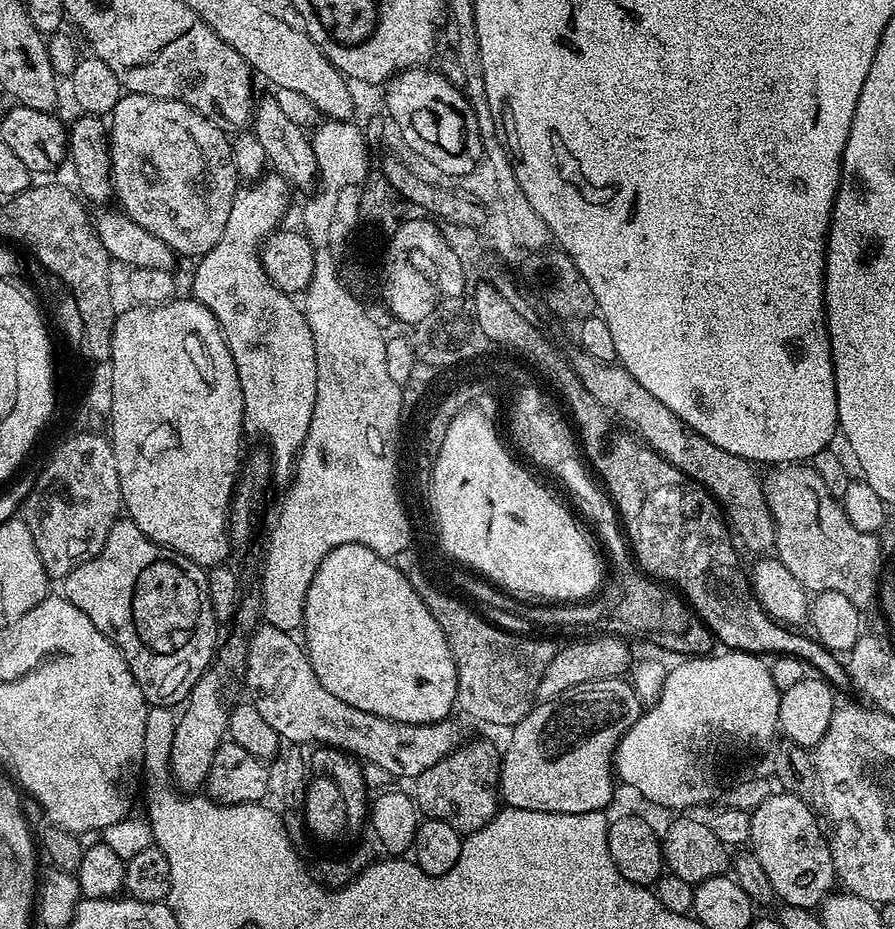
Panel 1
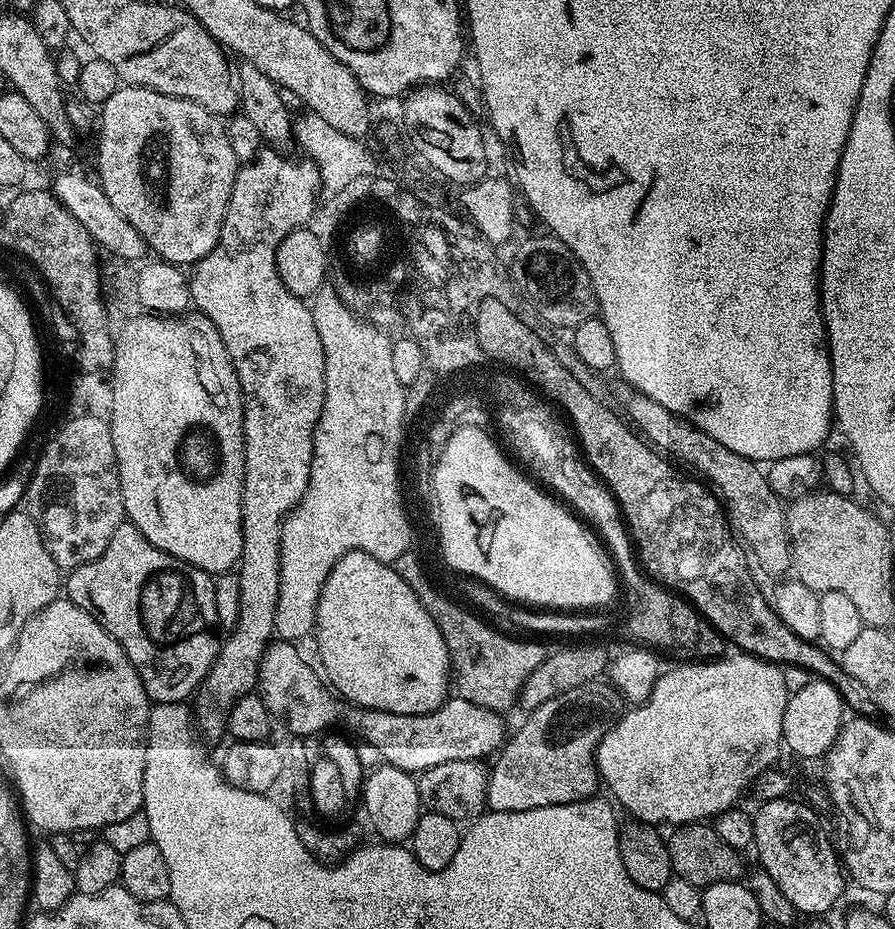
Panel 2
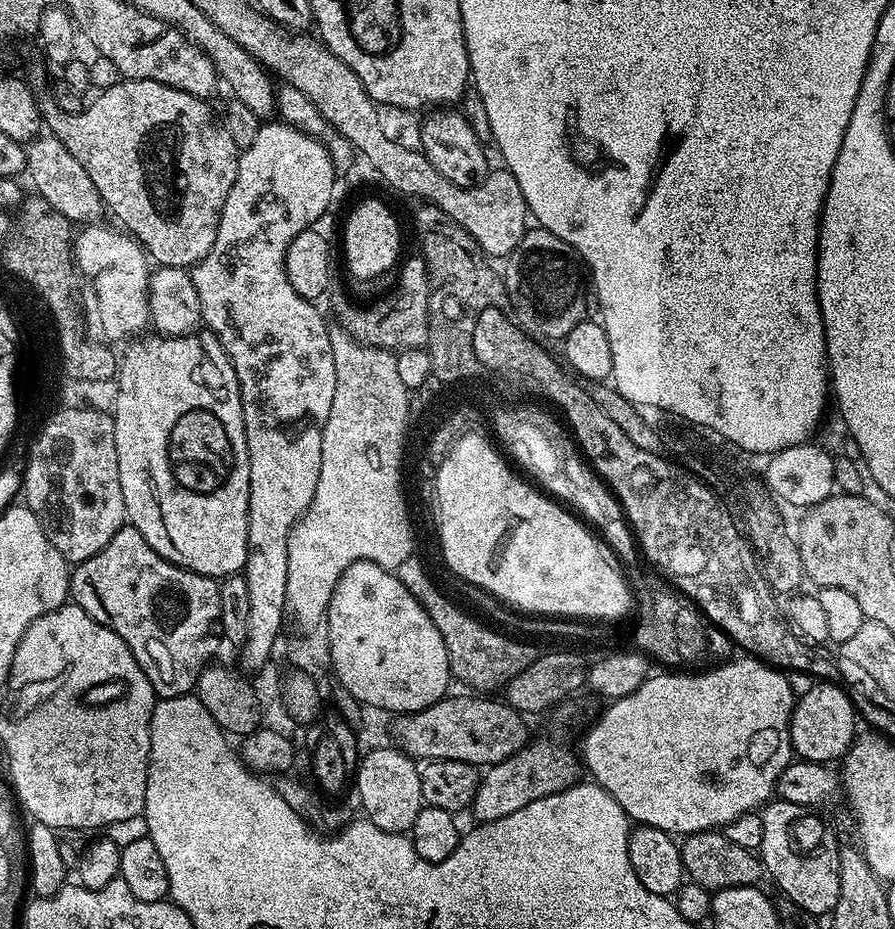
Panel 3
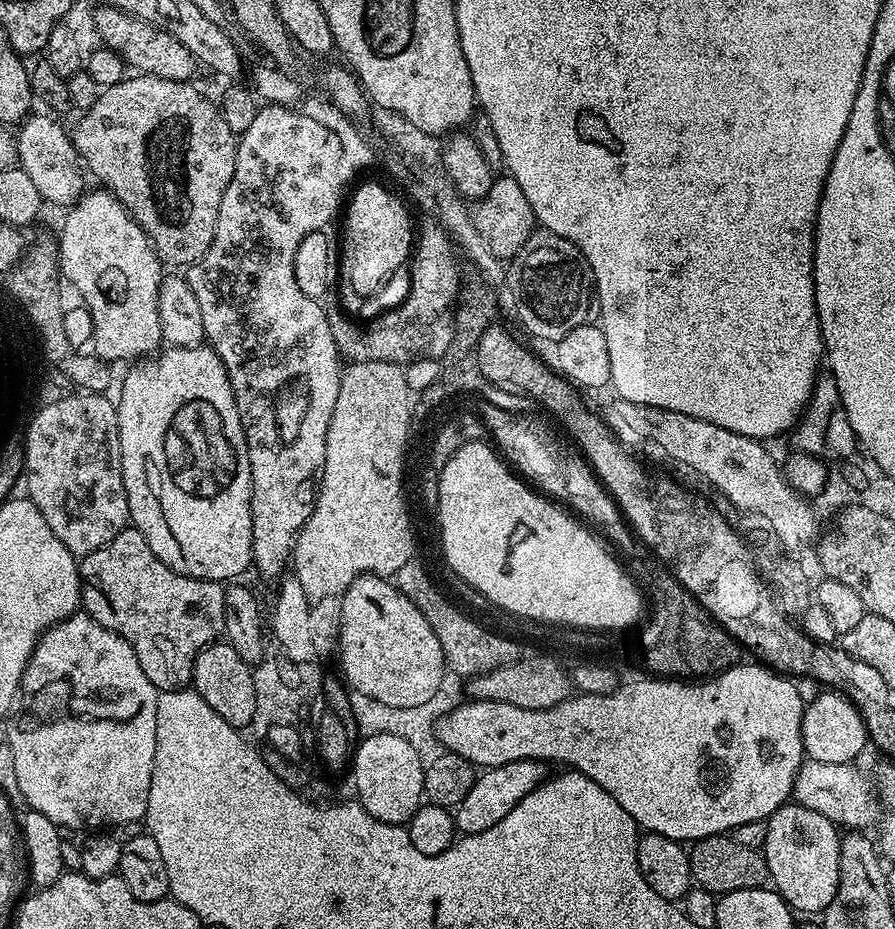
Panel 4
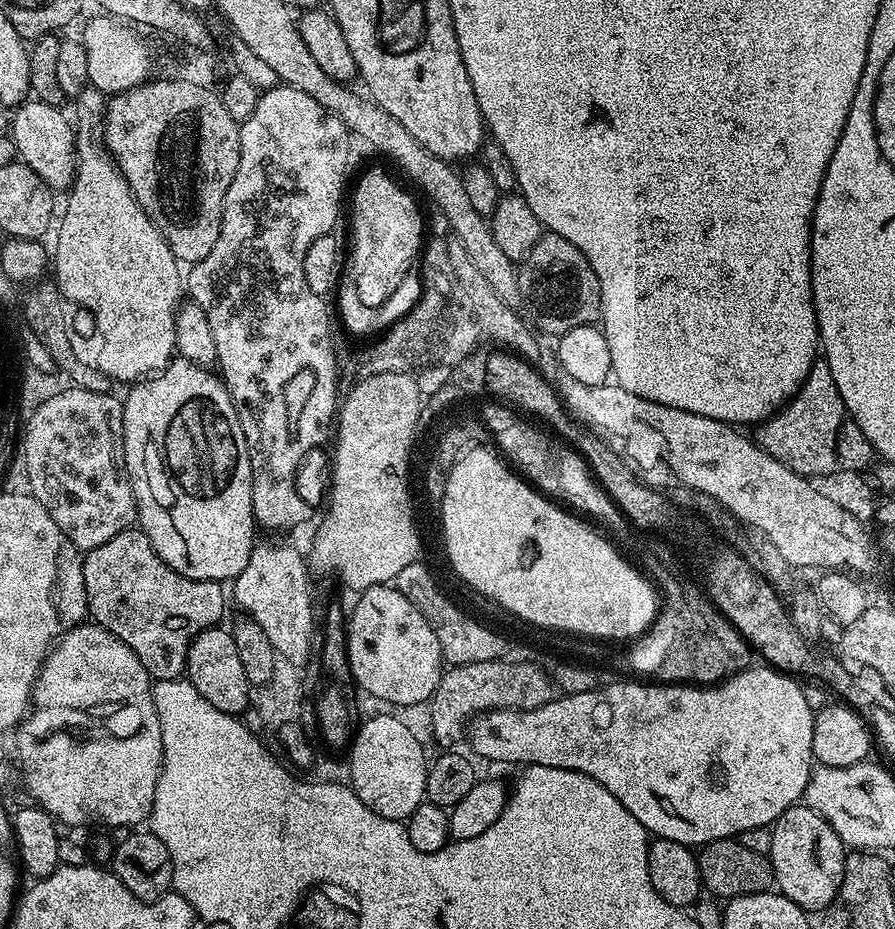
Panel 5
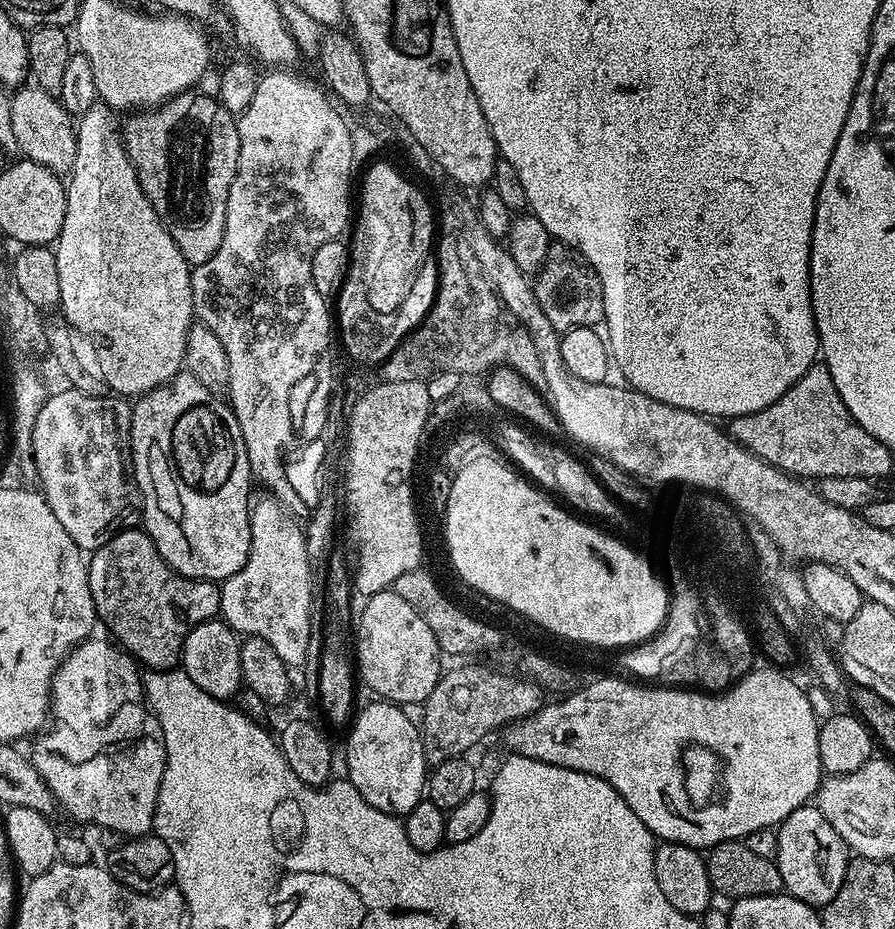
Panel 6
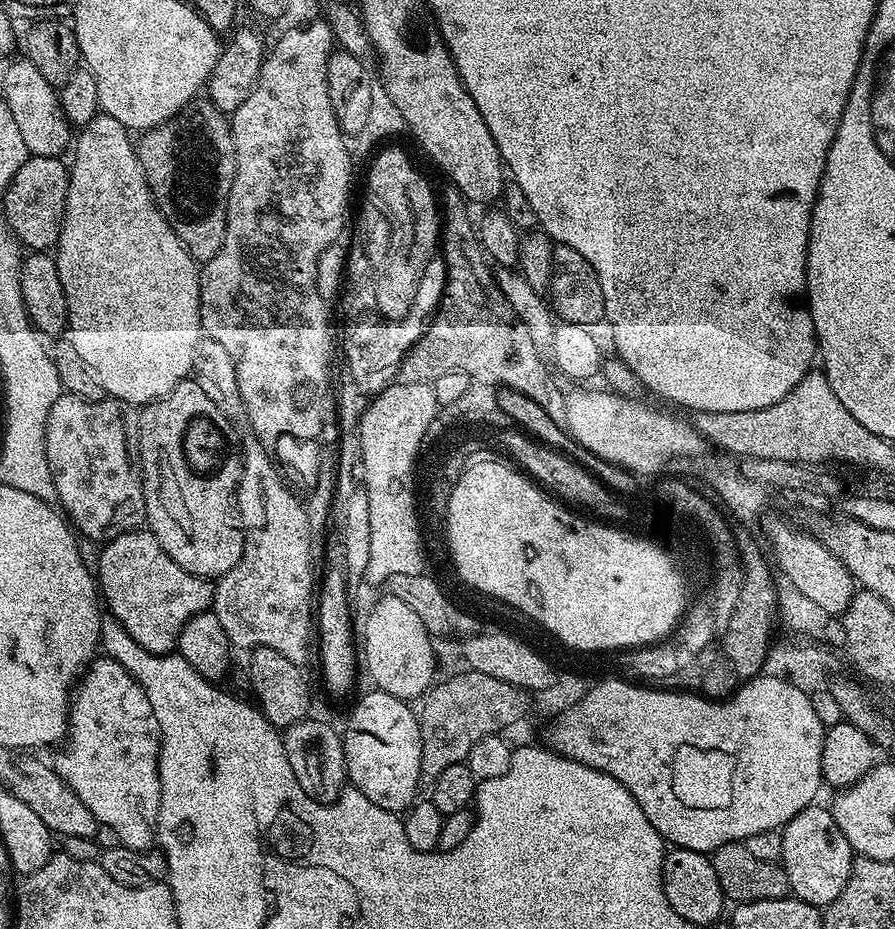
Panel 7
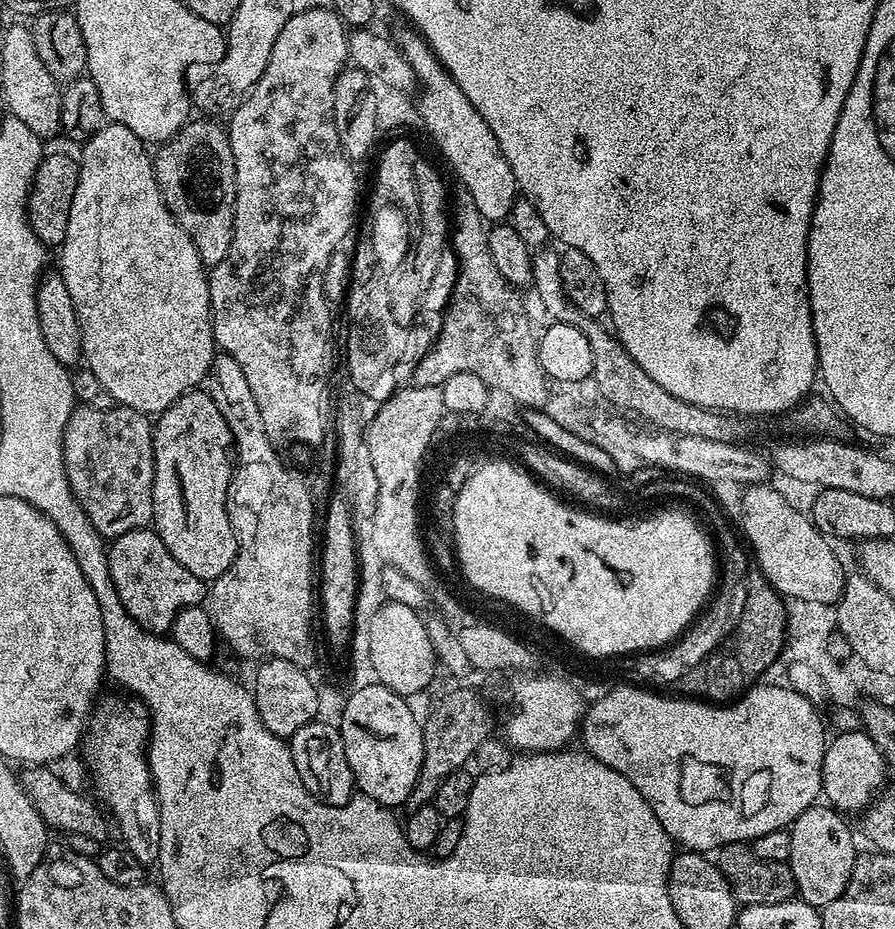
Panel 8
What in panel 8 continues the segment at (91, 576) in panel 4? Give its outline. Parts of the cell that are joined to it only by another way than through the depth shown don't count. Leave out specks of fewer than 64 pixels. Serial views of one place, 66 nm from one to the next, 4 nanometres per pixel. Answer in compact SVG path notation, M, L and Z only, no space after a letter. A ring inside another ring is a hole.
M151 527L130 530L115 537L108 544L108 565L126 610L134 622L138 622L147 632L171 633L172 624L182 610L205 603L205 581L190 574L190 570L186 570L186 566L182 566L182 562L178 562L170 550L166 550L166 542L162 542L162 538Z

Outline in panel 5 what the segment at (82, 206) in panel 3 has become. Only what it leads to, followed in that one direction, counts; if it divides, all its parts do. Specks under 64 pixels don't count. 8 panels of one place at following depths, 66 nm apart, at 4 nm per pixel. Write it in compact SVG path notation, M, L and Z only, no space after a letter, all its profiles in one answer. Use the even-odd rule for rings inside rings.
M29 98L10 116L10 135L18 160L34 170L38 178L52 190L71 189L76 178L76 134L69 117L67 120L62 113L60 108Z

